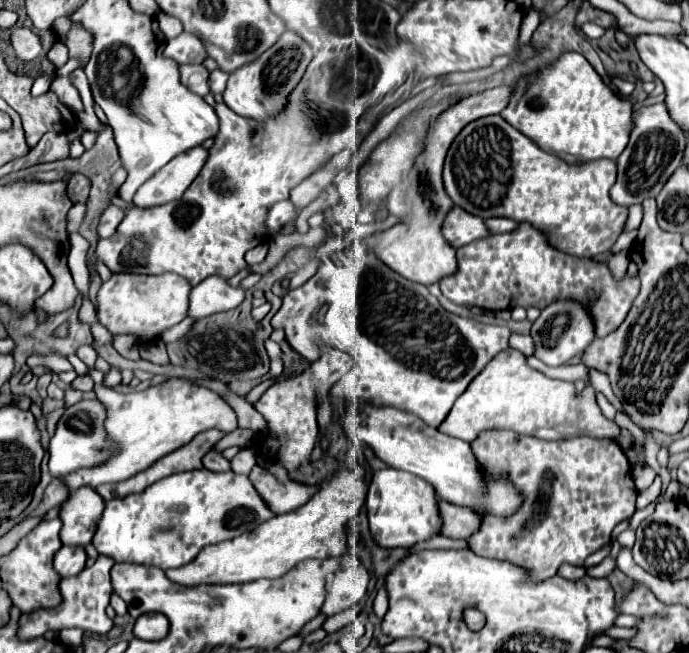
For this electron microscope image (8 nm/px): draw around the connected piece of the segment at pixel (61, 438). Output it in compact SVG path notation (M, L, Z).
M81 400L65 408L65 414L57 424L55 436L49 442L49 470L53 478L63 478L79 468L95 468L113 456L113 450L109 448L115 448L115 444L107 440L105 418L107 410L99 400Z

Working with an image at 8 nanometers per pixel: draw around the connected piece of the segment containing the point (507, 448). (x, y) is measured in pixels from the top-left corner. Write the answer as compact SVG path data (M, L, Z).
M483 430L477 440L471 442L471 450L485 468L485 476L493 478L507 478L519 494L523 494L523 504L511 516L493 516L485 510L477 510L481 524L479 530L467 538L467 546L471 552L483 558L495 560L509 560L515 566L525 568L531 574L533 582L543 582L557 574L561 564L581 566L583 560L601 550L609 538L613 528L633 516L635 512L635 498L637 488L631 476L631 466L623 450L615 440L609 438L589 438L577 436L567 440L543 440L537 436L517 434L513 430Z

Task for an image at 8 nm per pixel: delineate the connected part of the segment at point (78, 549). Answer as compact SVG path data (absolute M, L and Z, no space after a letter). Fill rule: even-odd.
M63 546L55 554L55 570L65 578L65 576L77 576L85 568L85 548L83 546Z

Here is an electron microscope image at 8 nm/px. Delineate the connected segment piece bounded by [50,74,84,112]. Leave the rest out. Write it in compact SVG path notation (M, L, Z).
M59 76L55 78L50 86L51 91L56 93L59 100L70 110L74 112L81 112L84 110L79 92L75 90L75 86L71 84L67 76Z

